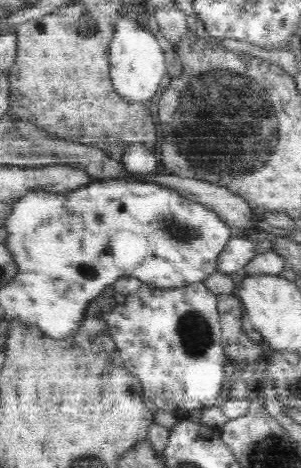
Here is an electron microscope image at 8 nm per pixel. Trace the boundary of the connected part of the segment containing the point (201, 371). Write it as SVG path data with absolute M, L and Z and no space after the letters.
M202 281L185 284L177 288L159 288L145 283L137 292L127 296L127 300L124 304L117 303L116 308L113 308L113 310L105 316L108 332L117 347L122 366L140 381L143 394L155 402L158 408L162 408L171 413L174 413L177 408L183 408L183 410L191 410L191 408L195 408L194 410L201 410L202 408L213 406L213 404L222 400L221 390L223 390L223 382L225 382L225 378L227 378L225 365L229 362L229 359L224 351L224 341L222 340L220 317L218 309L216 308L216 303L217 295L211 292Z

